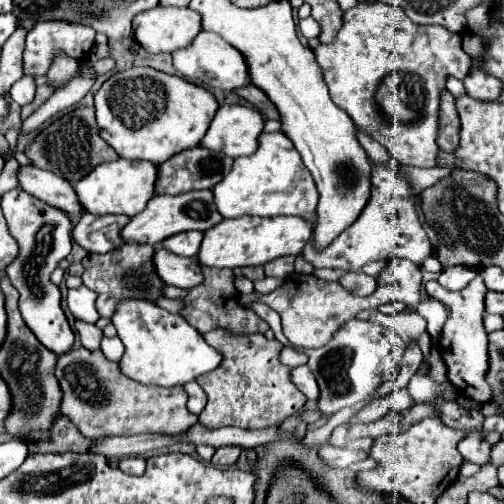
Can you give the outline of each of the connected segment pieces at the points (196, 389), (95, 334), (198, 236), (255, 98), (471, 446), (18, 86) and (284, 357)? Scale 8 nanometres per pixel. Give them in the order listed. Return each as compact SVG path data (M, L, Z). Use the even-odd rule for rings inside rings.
M195 381L187 383L185 389L187 389L187 395L189 395L189 411L195 413L195 415L199 415L205 409L205 403L207 403L205 393L201 391L201 387Z
M75 321L75 329L79 333L79 339L83 343L85 349L99 349L99 343L101 343L101 337L103 337L103 331L97 327L97 325L87 325L83 321Z
M185 231L185 233L177 233L177 235L171 235L169 239L165 239L161 245L175 253L175 255L183 255L183 253L189 253L187 257L195 257L199 247L201 247L201 239L203 239L203 233L201 231Z
M247 85L247 87L239 87L237 91L233 91L235 95L243 97L245 101L249 101L253 107L257 107L267 119L279 119L279 111L275 109L275 105L269 101L269 97L255 85ZM273 107L273 111L271 111Z
M477 429L465 431L465 437L459 443L459 453L463 455L465 461L483 465L489 459L489 451L491 451L491 445L487 443L487 439L481 431L477 431Z
M27 75L25 79L21 79L19 83L15 83L13 85L13 89L9 91L11 93L11 99L17 103L17 105L27 105L27 103L31 103L33 101L33 97L35 97L35 89L37 89L37 85L35 85L35 77L33 75Z
M283 347L281 351L281 363L287 365L287 367L301 367L301 365L307 365L309 357L293 347Z

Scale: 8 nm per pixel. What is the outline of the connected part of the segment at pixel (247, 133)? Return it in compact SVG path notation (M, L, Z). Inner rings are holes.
M221 105L209 131L201 139L201 145L235 159L251 155L257 149L257 137L261 131L263 117L259 111L245 105Z

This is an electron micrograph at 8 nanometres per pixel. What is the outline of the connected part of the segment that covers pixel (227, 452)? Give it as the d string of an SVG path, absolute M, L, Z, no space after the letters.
M219 447L211 459L213 465L221 465L221 467L227 467L227 465L233 465L239 455L241 455L241 447Z

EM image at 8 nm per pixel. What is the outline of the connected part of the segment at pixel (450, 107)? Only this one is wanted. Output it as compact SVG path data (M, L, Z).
M449 91L441 93L439 105L439 137L437 145L443 151L453 151L459 143L459 115L455 109L455 99Z

